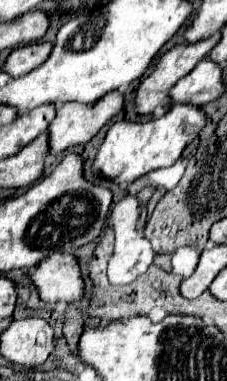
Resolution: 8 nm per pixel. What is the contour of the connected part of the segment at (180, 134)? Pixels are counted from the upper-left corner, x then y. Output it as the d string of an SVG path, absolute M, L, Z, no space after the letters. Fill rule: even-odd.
M177 104L173 106L165 116L149 120L149 122L115 122L103 144L99 146L99 152L93 160L93 170L99 172L103 178L115 182L115 184L133 184L137 178L149 174L157 168L167 168L175 164L185 150L185 146L199 134L199 130L205 126L205 114L201 108L191 108L189 104Z

